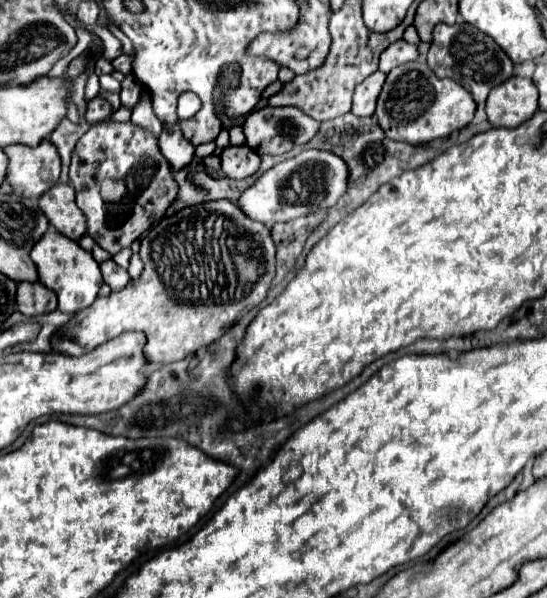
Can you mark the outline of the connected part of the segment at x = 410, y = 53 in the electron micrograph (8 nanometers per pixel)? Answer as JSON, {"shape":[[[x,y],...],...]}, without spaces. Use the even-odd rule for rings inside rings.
{"shape":[[[397,40],[393,42],[383,54],[381,54],[381,64],[379,64],[379,70],[389,74],[397,64],[405,64],[405,62],[411,62],[411,60],[417,60],[419,56],[419,50],[415,44],[409,44],[405,40]]]}

